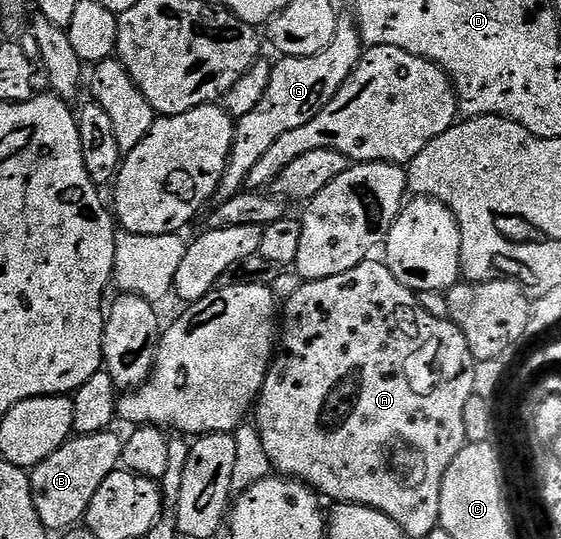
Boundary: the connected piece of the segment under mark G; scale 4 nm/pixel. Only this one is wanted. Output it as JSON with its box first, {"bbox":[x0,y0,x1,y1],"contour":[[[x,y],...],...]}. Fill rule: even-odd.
{"bbox":[213,20,364,203],"contour":[[[339,20],[338,30],[332,43],[324,51],[311,57],[282,57],[273,62],[268,79],[268,91],[264,91],[264,99],[256,103],[256,111],[248,111],[248,115],[237,118],[234,127],[234,142],[230,148],[230,159],[213,200],[221,203],[232,199],[243,192],[248,171],[264,156],[264,151],[285,135],[288,131],[296,131],[296,127],[304,127],[308,119],[312,119],[340,91],[344,79],[358,65],[364,52],[362,35],[358,32],[353,20]]]}

